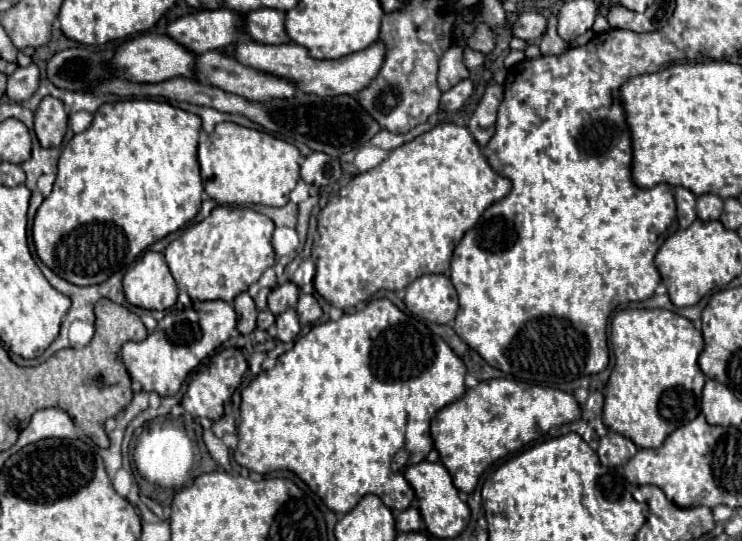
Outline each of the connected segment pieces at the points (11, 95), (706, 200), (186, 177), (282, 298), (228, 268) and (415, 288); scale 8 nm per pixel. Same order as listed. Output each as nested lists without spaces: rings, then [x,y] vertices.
[[[32,62],[26,68],[16,68],[16,72],[8,78],[8,86],[6,86],[6,96],[12,102],[24,102],[28,100],[40,82],[40,70],[38,66]]]
[[[702,194],[698,196],[698,218],[700,220],[718,220],[722,214],[722,198],[716,194]]]
[[[131,98],[112,102],[112,104],[104,104],[96,114],[94,120],[90,124],[88,130],[76,134],[62,150],[60,160],[58,160],[58,176],[54,182],[54,190],[52,194],[42,202],[42,206],[36,212],[34,218],[34,226],[32,226],[32,238],[36,244],[36,254],[40,256],[40,260],[60,278],[78,284],[78,286],[90,286],[90,284],[100,284],[104,280],[108,280],[112,274],[120,272],[120,270],[128,270],[134,260],[138,258],[138,254],[142,254],[150,244],[154,244],[156,240],[164,238],[170,232],[176,232],[178,228],[182,228],[186,222],[190,222],[198,210],[200,210],[200,202],[202,202],[202,178],[200,178],[200,166],[198,166],[198,158],[196,158],[196,148],[198,148],[198,134],[200,134],[200,118],[192,112],[184,112],[180,108],[174,108],[168,102],[158,102],[149,98],[137,99]]]
[[[294,282],[278,284],[268,294],[268,310],[278,316],[278,314],[286,312],[288,308],[294,308],[296,302],[298,302],[298,296],[300,296],[300,290]]]
[[[216,206],[208,218],[192,224],[182,236],[172,240],[164,256],[178,289],[192,300],[220,298],[232,302],[240,292],[246,292],[252,282],[258,282],[266,268],[274,266],[272,232],[274,222],[252,208]]]
[[[424,274],[406,288],[408,310],[436,324],[450,324],[458,312],[458,296],[448,276]]]

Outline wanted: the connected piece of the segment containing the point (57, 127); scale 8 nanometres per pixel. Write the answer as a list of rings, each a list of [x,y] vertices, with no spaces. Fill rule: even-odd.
[[[46,96],[34,112],[34,132],[44,148],[58,148],[68,128],[68,114],[58,98]]]

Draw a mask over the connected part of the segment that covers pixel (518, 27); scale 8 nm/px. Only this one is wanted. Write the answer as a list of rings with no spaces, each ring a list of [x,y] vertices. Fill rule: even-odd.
[[[524,12],[518,16],[518,20],[514,22],[514,36],[526,40],[526,42],[534,42],[538,40],[548,26],[548,18],[542,16],[540,12]]]

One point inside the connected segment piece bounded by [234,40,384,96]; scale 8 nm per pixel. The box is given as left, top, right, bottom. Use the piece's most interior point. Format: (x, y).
(347, 75)

